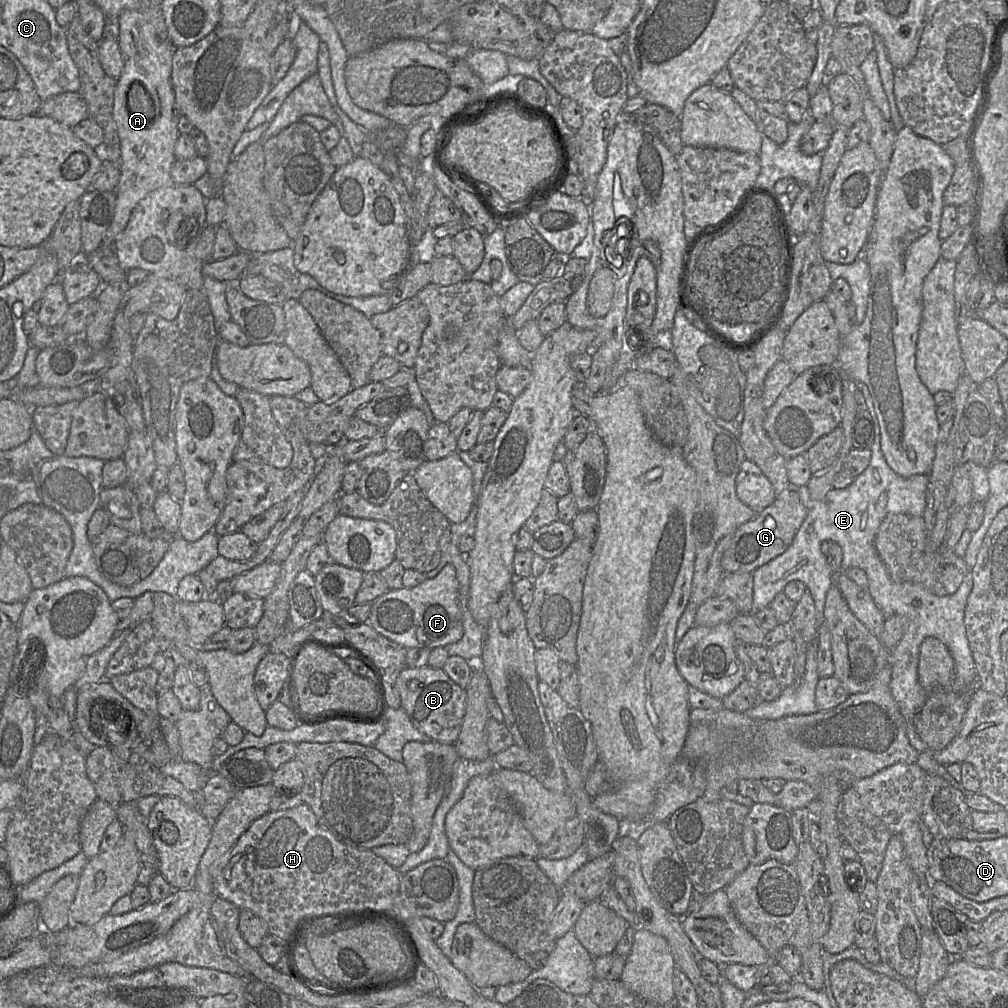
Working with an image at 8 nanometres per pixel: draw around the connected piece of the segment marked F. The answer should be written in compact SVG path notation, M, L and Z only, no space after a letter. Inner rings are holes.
M447 564L440 573L432 578L426 579L414 588L388 590L371 603L371 611L368 623L381 635L408 648L430 648L445 647L458 642L464 633L462 625L462 613L458 605L459 582L453 565Z

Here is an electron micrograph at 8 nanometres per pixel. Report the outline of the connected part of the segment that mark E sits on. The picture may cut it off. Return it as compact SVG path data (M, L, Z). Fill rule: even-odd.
M862 382L856 383L856 388L863 393L873 421L874 440L871 446L870 463L848 487L844 489L833 487L822 500L810 502L807 516L788 549L752 572L753 612L769 607L774 597L783 592L789 582L801 581L814 600L819 630L819 626L825 623L823 612L826 594L835 584L827 556L821 551L821 544L823 542L837 543L843 552L840 573L846 573L850 568L860 568L865 571L869 593L885 618L903 615L908 619L905 633L897 646L890 650L892 668L890 690L905 722L914 722L927 698L926 691L918 681L920 645L925 638L939 639L952 655L955 676L950 688L954 692L969 698L978 688L977 670L964 625L966 603L973 588L973 576L970 569L955 593L940 597L931 593L922 584L895 581L889 575L874 544L879 526L889 514L923 517L929 477L921 474L905 478L890 468L881 451L880 425L869 389Z

